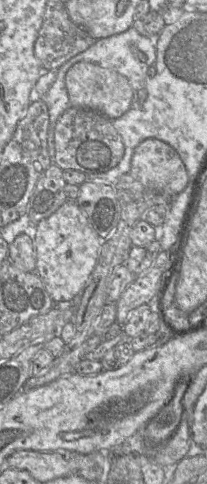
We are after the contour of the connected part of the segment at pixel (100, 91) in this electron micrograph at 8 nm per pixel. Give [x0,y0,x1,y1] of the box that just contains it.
[65,63,134,120]

